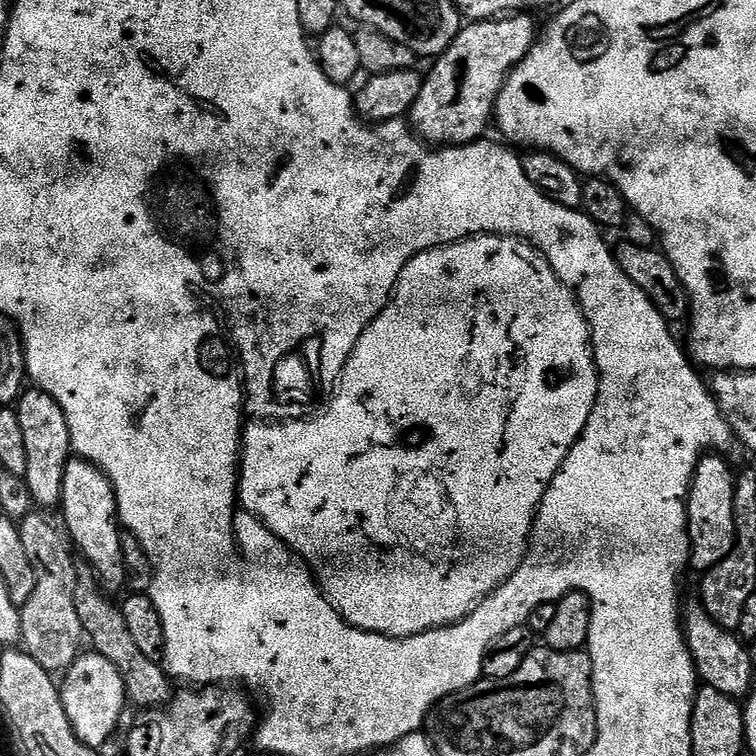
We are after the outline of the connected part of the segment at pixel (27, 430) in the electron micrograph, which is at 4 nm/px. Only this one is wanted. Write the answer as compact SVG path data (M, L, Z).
M35 386L21 392L15 409L19 425L22 426L23 441L26 442L27 469L23 477L28 483L27 495L33 496L42 507L55 509L62 498L62 482L66 478L66 466L73 455L70 426L66 426L66 414L62 414L62 406L58 406L58 402L54 402L54 398L50 398L50 394L46 394L41 388Z

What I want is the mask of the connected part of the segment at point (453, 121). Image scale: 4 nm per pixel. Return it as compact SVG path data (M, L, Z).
M508 14L494 20L477 20L468 22L461 27L460 32L450 42L450 46L435 57L433 66L424 76L422 90L418 90L417 101L410 113L410 124L421 140L432 146L451 146L453 144L468 144L479 140L494 120L496 99L502 86L508 80L508 73L516 68L533 41L538 35L538 24L531 20L528 14Z

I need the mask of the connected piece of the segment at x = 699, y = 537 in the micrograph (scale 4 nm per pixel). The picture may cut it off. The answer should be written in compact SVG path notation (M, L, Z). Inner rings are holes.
M720 454L701 456L696 473L692 476L692 484L688 487L688 541L692 547L690 560L700 570L718 566L736 541L734 526L734 490L736 476L732 468Z

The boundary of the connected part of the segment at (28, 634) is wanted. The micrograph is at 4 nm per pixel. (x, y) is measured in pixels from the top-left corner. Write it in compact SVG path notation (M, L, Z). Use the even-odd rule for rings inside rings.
M28 516L25 520L21 519L19 525L26 555L30 557L30 566L34 566L36 575L34 594L30 594L30 598L20 608L22 647L25 652L32 655L34 662L38 662L38 666L42 666L50 673L60 674L75 662L82 648L80 640L85 639L84 627L78 618L78 606L76 605L76 592L80 588L76 577L77 561L72 560L73 549L70 547L69 541L62 535L61 529L59 527L56 529L46 517Z

